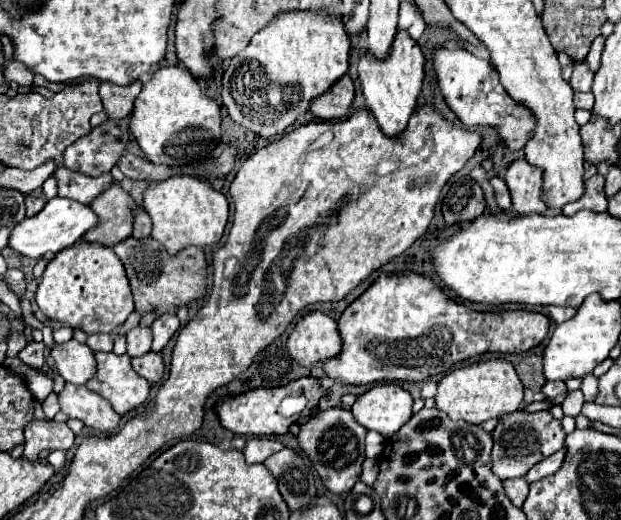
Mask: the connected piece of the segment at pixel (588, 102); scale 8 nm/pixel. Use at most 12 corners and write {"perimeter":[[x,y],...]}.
{"perimeter":[[574,93],[574,107],[594,107],[592,93]]}

